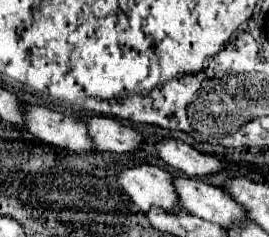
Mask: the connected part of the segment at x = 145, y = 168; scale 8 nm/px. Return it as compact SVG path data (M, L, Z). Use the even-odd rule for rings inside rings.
M153 164L125 168L117 174L117 182L141 212L147 212L151 206L161 206L165 210L181 208L171 186L171 174Z

